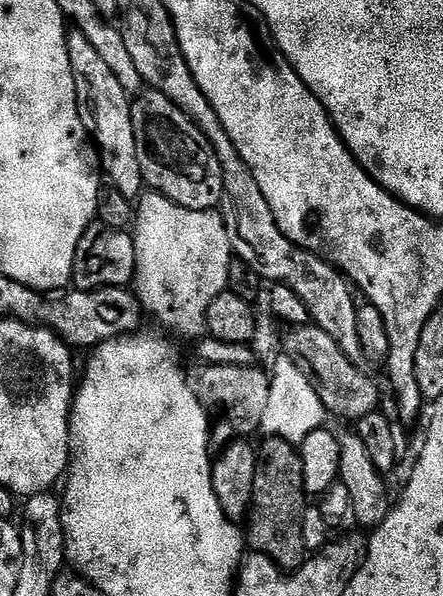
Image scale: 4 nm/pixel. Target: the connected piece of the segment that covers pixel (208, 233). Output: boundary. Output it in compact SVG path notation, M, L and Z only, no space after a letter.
M154 191L146 197L143 221L136 220L133 225L134 296L169 332L198 338L198 333L207 327L209 303L228 288L227 280L231 277L233 250L226 220L210 209L193 211L181 207Z

